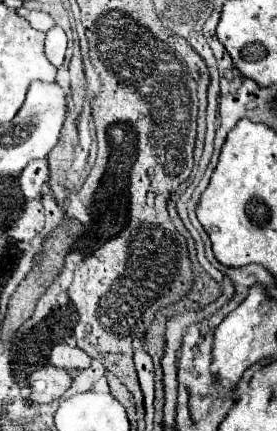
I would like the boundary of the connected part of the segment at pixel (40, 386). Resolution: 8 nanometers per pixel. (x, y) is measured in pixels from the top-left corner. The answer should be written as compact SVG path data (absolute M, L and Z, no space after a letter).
M45 365L39 371L31 373L29 387L31 387L31 401L37 403L51 403L59 399L71 387L71 375L65 369Z

